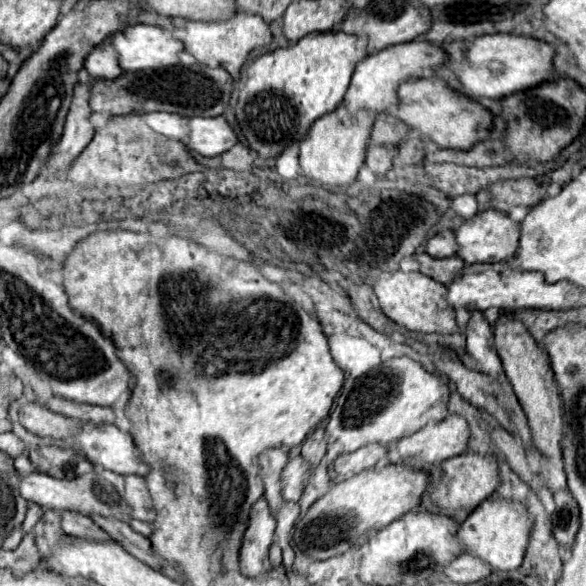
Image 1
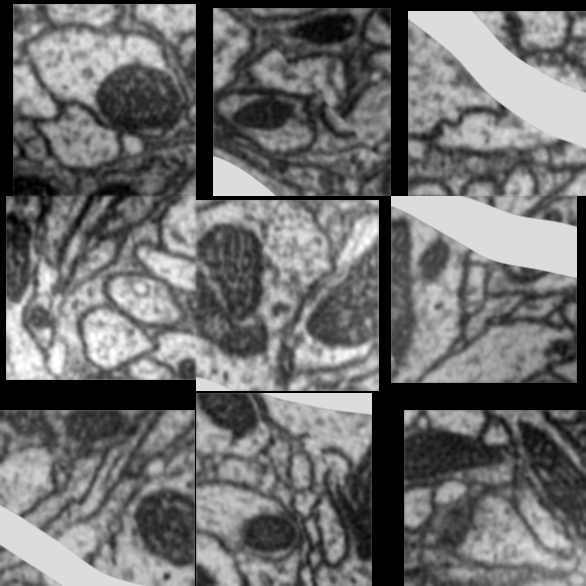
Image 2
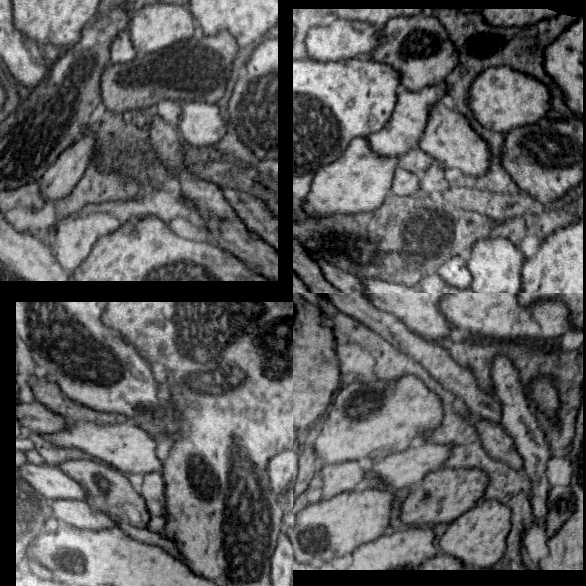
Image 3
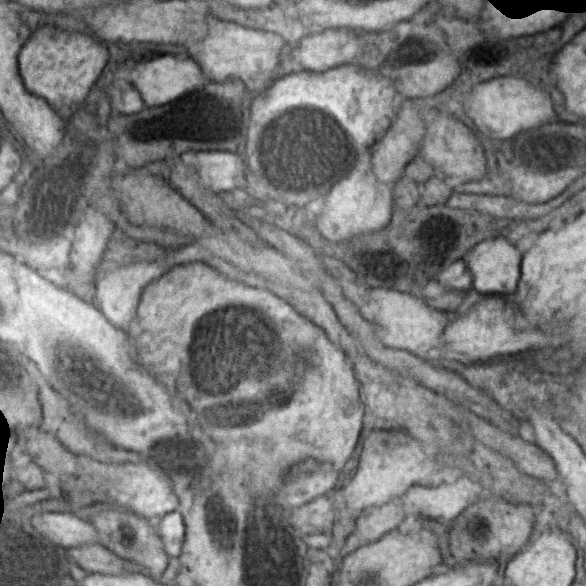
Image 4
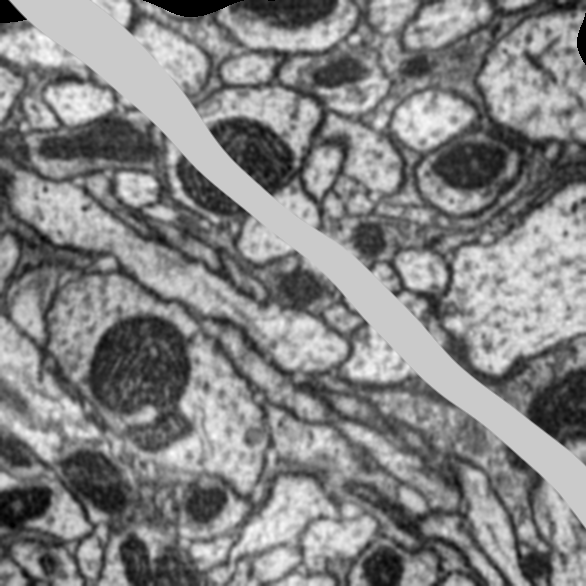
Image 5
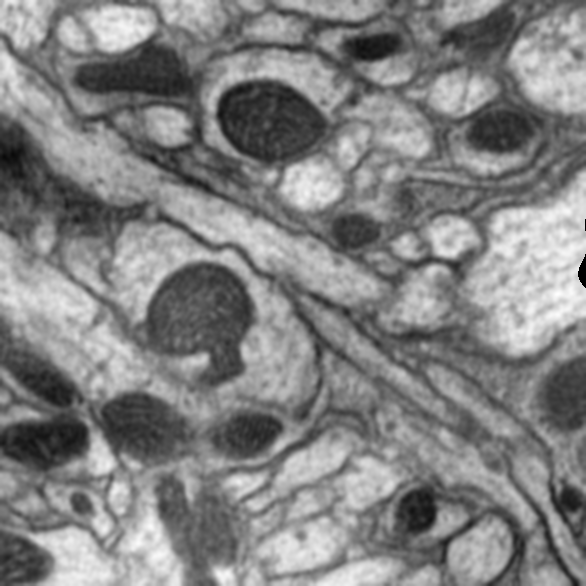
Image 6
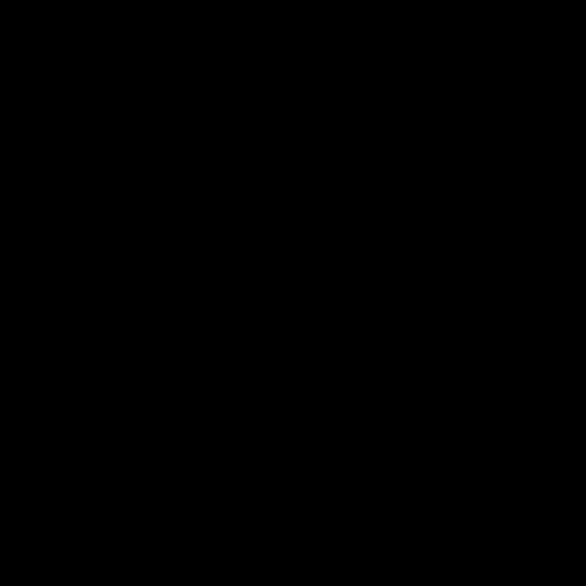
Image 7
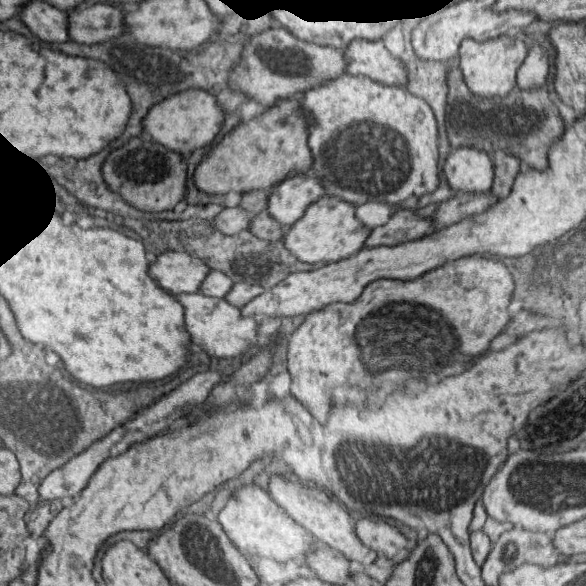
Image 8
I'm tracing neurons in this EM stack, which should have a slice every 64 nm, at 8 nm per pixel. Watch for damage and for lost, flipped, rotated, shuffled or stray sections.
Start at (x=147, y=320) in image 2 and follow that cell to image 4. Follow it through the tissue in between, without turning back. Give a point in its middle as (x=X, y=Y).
(x=489, y=530)

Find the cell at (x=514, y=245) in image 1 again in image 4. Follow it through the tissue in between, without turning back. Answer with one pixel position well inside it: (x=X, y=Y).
(x=495, y=264)

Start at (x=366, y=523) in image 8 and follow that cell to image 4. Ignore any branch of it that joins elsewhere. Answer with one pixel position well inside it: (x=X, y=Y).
(x=316, y=518)

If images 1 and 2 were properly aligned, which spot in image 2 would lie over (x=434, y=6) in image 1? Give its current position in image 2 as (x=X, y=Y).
(x=352, y=17)

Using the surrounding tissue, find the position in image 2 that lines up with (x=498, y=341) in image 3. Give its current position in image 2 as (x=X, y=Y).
(x=525, y=159)

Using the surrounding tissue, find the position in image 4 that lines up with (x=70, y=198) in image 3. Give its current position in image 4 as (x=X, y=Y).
(x=105, y=251)

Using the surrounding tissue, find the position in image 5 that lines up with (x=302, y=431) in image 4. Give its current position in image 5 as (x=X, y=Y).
(x=206, y=462)

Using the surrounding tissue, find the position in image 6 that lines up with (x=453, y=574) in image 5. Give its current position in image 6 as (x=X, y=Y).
(x=487, y=510)

